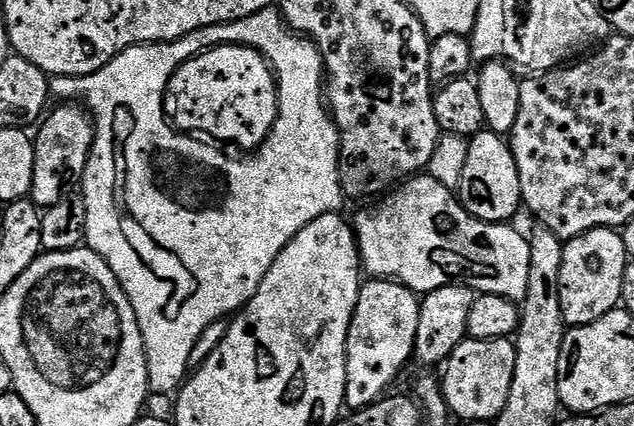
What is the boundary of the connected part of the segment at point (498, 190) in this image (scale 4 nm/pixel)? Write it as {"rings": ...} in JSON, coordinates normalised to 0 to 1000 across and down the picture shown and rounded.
{"rings":[[[762,308],[740,324],[738,376],[732,383],[729,427],[719,446],[732,488],[743,505],[774,521],[809,521],[817,491],[825,488],[820,448],[820,401],[800,324],[789,312]]]}

